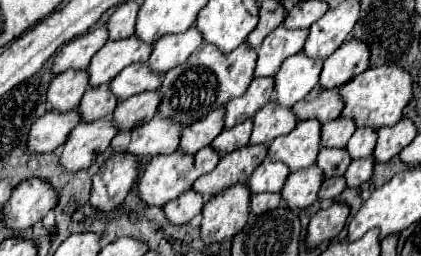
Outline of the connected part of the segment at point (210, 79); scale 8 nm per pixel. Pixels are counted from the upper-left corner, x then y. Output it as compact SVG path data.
M202 44L184 64L178 68L172 68L164 74L162 86L160 86L160 112L182 126L190 126L196 120L204 118L208 112L216 110L218 106L224 106L232 98L238 98L244 94L244 90L250 86L254 78L254 66L256 66L256 50L250 44L240 44L240 48L232 50L232 54L220 52L214 44Z

